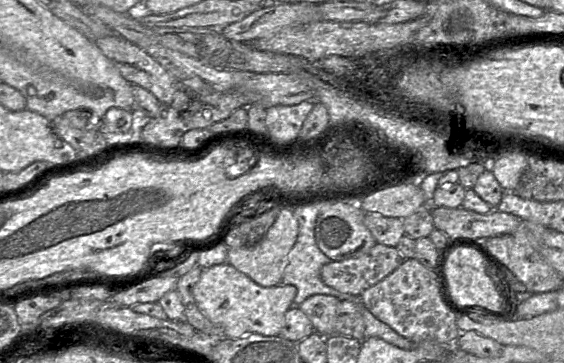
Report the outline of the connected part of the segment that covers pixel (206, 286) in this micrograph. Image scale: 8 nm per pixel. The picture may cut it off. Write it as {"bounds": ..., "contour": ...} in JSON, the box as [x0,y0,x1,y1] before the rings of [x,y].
{"bounds":[193,262,297,339],"contour":[[[227,262],[204,268],[193,288],[193,296],[201,313],[219,328],[223,337],[231,339],[252,333],[279,335],[296,293],[297,289],[293,285],[262,287]]]}

